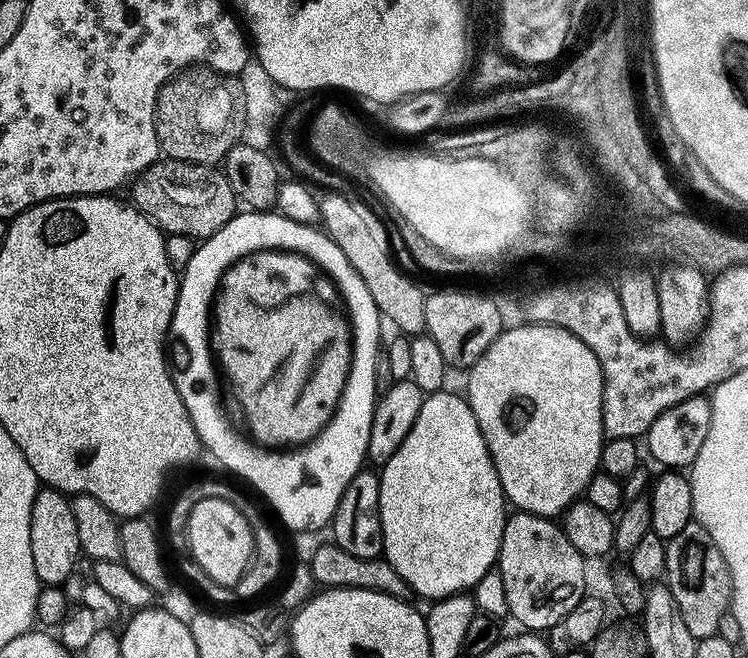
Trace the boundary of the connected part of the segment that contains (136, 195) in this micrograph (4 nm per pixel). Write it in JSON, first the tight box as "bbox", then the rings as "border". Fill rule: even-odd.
{"bbox":[130,158,238,240],"border":[[[161,158],[135,177],[131,188],[130,198],[133,205],[152,220],[162,232],[169,235],[182,234],[193,240],[205,240],[218,230],[222,230],[222,226],[226,226],[226,222],[230,222],[238,212],[238,199],[231,189],[230,182],[224,172],[213,165]]]}

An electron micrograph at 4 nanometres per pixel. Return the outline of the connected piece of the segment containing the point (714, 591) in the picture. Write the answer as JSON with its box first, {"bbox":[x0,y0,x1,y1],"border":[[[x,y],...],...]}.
{"bbox":[664,523,732,640],"border":[[[698,523],[682,526],[674,538],[667,541],[666,566],[664,576],[668,588],[681,610],[686,629],[696,640],[717,635],[718,622],[732,607],[732,579],[730,566],[722,558],[722,550],[714,546],[714,538]]]}

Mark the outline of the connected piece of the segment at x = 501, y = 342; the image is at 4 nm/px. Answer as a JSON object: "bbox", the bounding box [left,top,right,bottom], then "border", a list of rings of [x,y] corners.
{"bbox":[466,323,604,518],"border":[[[521,323],[521,328],[505,327],[501,331],[498,339],[492,343],[490,350],[474,362],[474,366],[467,369],[468,392],[466,399],[478,426],[482,430],[482,438],[490,450],[490,458],[494,462],[494,470],[502,482],[504,499],[513,509],[529,512],[535,516],[546,516],[549,518],[559,517],[570,505],[575,504],[588,491],[588,483],[598,475],[600,468],[600,455],[604,449],[604,423],[602,422],[602,390],[604,389],[604,379],[602,370],[598,366],[598,358],[574,334],[570,334],[564,328],[559,328],[553,324],[530,324]]]}

